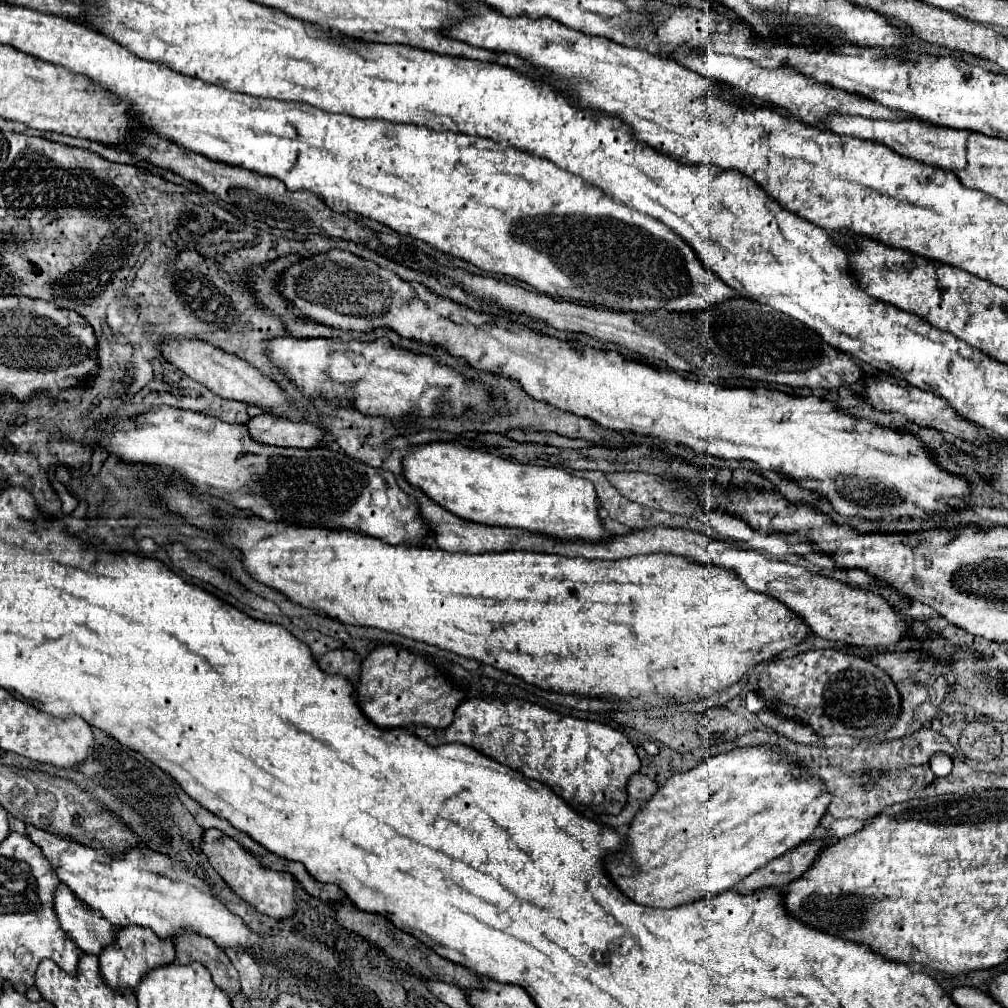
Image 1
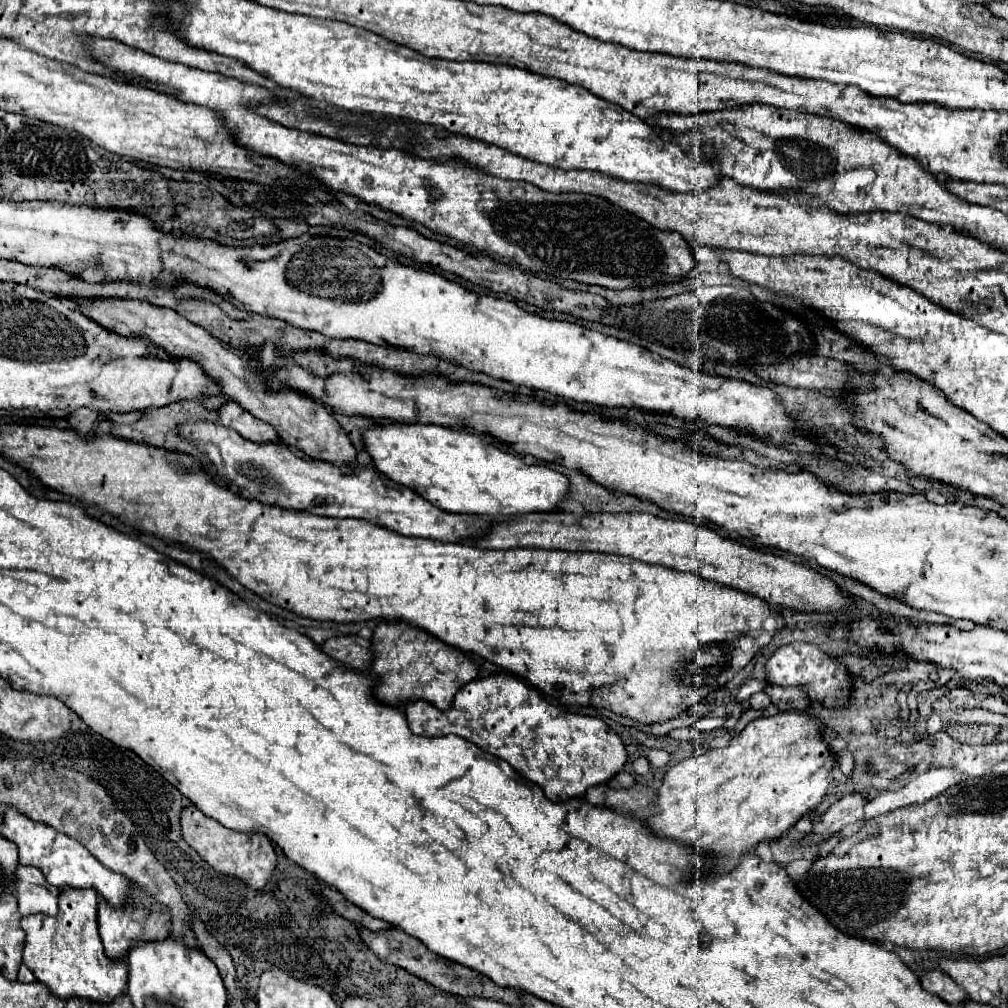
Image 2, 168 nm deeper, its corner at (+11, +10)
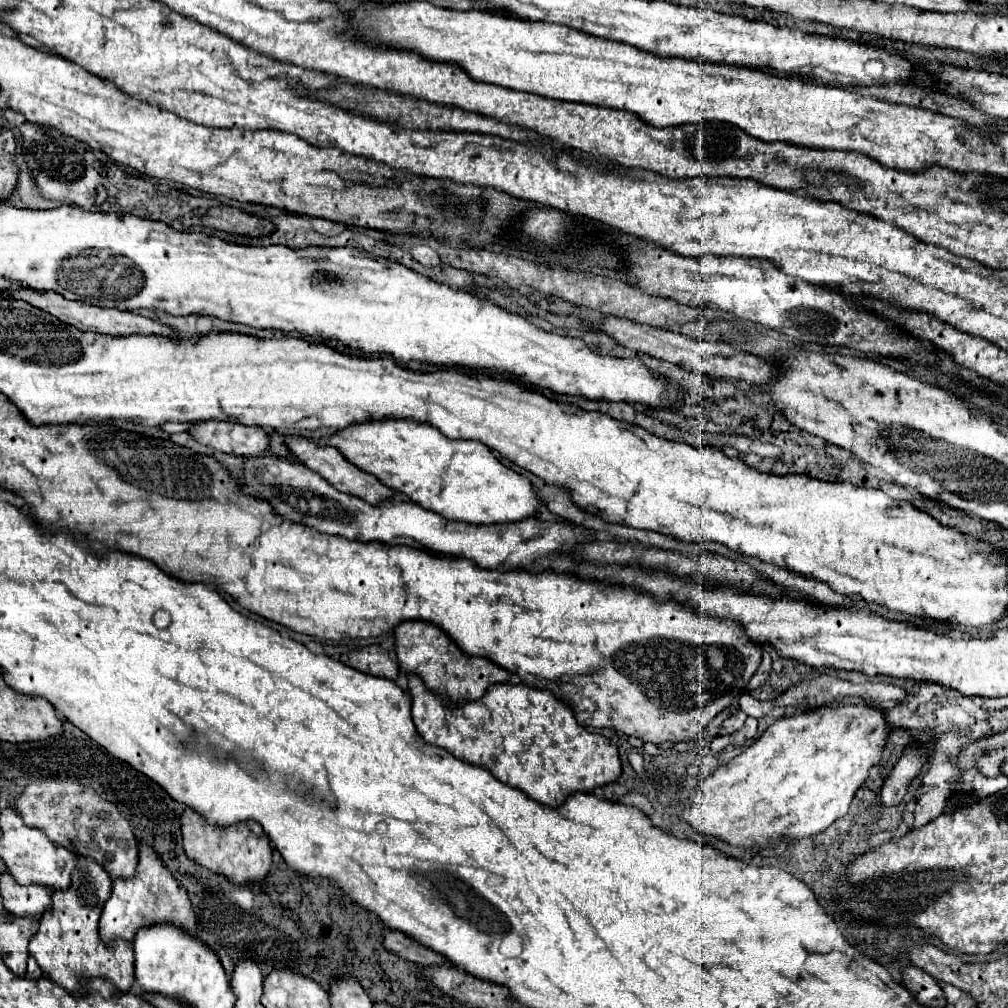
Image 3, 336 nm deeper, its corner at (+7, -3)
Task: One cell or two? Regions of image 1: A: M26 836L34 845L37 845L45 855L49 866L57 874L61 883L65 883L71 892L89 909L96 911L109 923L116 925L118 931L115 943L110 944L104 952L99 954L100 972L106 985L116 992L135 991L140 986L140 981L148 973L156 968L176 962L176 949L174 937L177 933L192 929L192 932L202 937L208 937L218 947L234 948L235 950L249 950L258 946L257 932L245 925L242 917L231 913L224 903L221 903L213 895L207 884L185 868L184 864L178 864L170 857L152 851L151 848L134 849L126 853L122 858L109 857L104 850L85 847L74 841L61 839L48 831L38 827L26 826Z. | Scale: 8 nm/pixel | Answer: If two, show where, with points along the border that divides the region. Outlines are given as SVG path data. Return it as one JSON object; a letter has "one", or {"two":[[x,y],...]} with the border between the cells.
{"A":{"two":[[118,930],[127,924],[136,924],[141,927],[150,928],[158,936],[172,939]]}}

